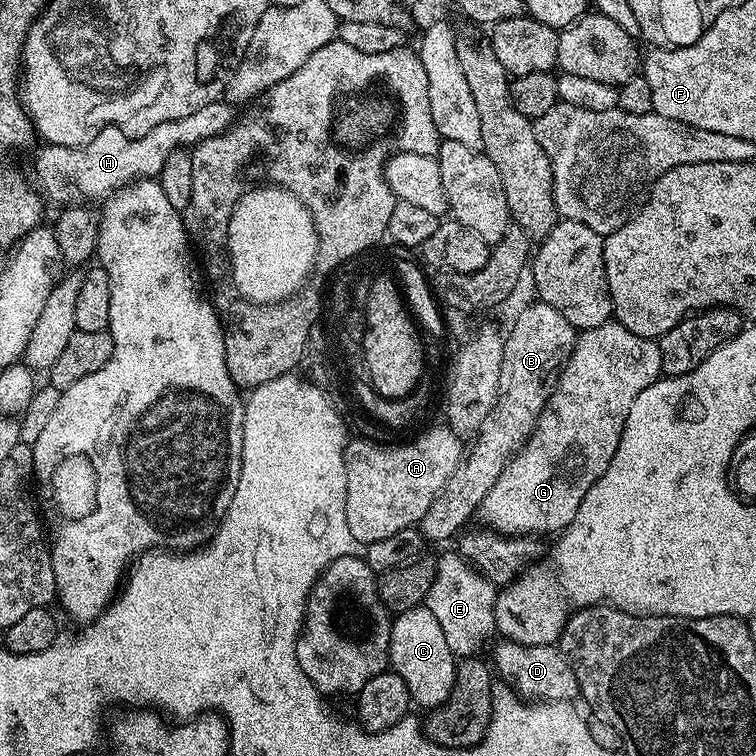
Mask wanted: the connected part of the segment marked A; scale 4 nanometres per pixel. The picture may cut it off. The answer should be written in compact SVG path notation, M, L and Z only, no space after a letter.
M447 426L428 428L409 444L375 444L349 439L344 446L346 526L358 542L370 545L398 530L419 525L462 459L461 437Z

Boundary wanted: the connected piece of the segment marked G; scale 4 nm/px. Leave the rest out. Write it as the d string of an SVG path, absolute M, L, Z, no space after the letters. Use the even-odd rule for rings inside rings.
M615 322L583 329L577 335L570 358L560 370L558 383L542 410L536 429L508 463L506 470L498 474L498 482L490 486L490 494L482 498L478 509L478 520L484 523L481 525L499 532L501 536L539 537L540 532L559 533L574 514L578 514L578 506L582 506L582 498L586 498L590 486L606 474L606 466L610 466L610 458L614 458L614 450L618 450L618 442L626 426L626 414L630 414L634 398L638 398L646 386L661 376L660 346L656 340L630 334L626 326Z

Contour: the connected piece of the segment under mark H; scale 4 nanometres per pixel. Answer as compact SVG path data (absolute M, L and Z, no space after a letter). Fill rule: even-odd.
M228 102L220 103L202 106L194 110L194 114L186 114L186 118L174 118L174 122L162 122L162 126L154 126L154 130L141 136L130 137L120 128L106 126L98 130L98 134L94 134L90 143L83 144L80 148L44 144L36 156L35 187L49 201L52 199L56 206L72 206L83 201L80 200L83 196L100 202L137 180L159 177L160 164L166 162L175 148L191 149L206 138L214 138L232 127L233 105Z

